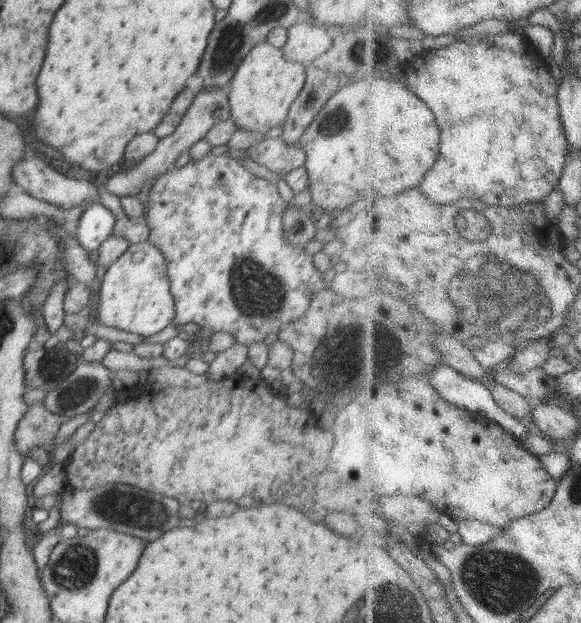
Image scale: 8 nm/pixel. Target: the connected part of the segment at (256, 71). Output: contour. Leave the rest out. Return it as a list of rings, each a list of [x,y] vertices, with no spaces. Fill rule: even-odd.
[[[266,41],[256,44],[243,57],[243,60],[236,68],[233,78],[229,83],[230,90],[227,91],[227,98],[229,99],[229,110],[233,122],[240,129],[248,129],[248,131],[254,131],[254,133],[262,135],[264,135],[269,129],[282,126],[287,118],[291,105],[299,96],[306,78],[305,65],[284,59],[283,51],[270,45]]]

